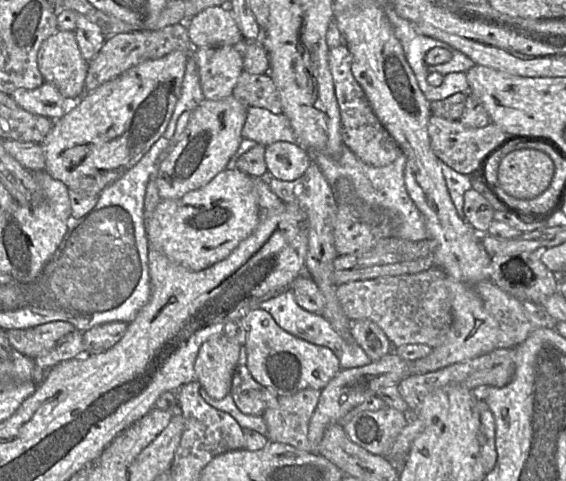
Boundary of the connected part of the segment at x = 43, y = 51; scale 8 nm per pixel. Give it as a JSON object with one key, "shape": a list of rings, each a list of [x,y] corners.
{"shape":[[[57,29],[41,45],[37,65],[44,81],[77,103],[83,97],[88,62],[78,47],[74,31]]]}

